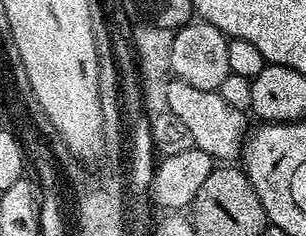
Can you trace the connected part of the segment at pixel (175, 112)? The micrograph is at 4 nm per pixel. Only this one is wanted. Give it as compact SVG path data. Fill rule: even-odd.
M168 79L165 84L166 91L166 111L172 116L181 118L181 122L189 134L193 134L195 147L200 148L214 157L219 162L231 162L243 151L245 137L248 135L248 117L241 110L236 110L234 106L229 106L225 98L221 98L219 92L209 90L197 90L195 86L189 86L189 82L184 80Z

